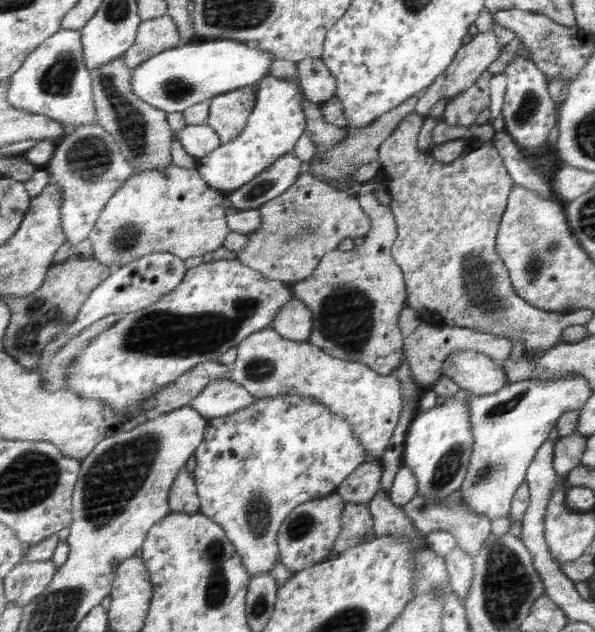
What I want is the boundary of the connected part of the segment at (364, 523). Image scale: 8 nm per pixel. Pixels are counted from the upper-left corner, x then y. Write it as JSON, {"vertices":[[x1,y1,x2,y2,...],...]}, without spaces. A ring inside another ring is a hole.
{"vertices":[[346,504,346,532,338,535,338,544,334,544,333,551,326,557,326,561,336,558,350,548,360,547,362,543,376,538,373,514,369,504]]}

